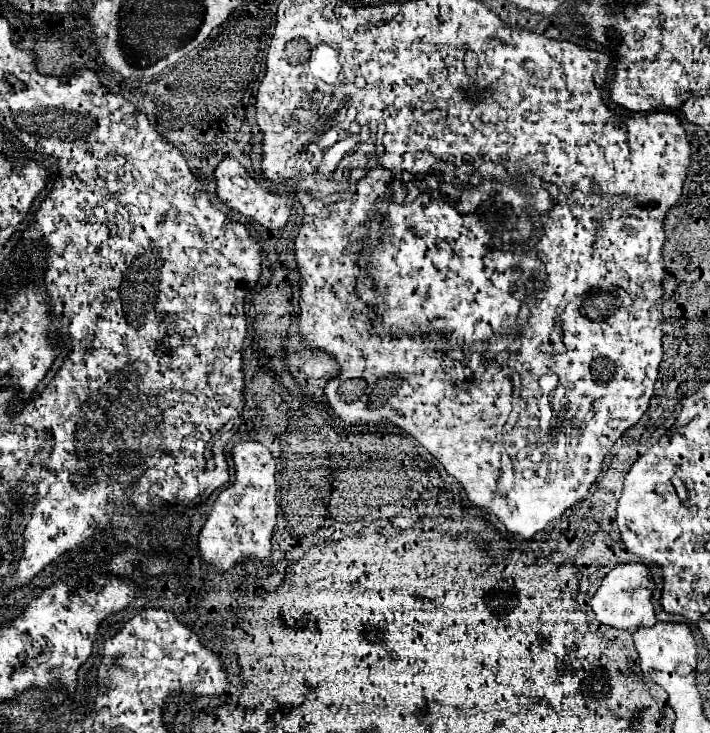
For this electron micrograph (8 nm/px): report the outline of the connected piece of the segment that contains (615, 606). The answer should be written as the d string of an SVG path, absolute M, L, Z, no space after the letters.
M620 563L604 577L600 589L590 601L590 607L602 625L610 625L616 629L652 627L656 623L654 607L650 603L652 591L654 591L654 583L644 563Z

